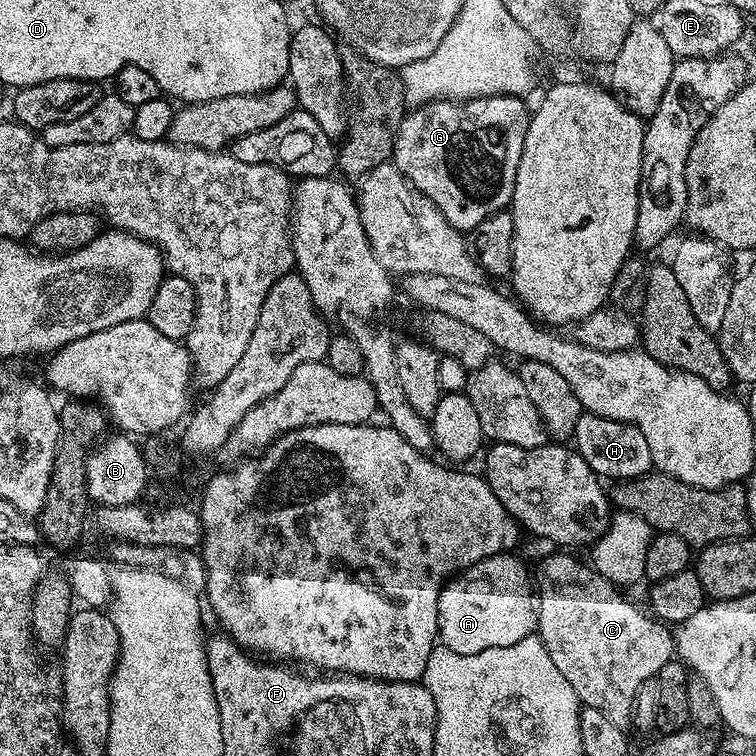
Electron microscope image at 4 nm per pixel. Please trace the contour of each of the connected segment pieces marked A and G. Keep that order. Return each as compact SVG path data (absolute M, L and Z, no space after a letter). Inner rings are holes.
M512 554L487 556L476 564L469 564L459 575L449 579L441 587L438 602L440 627L438 636L443 647L454 650L458 654L478 654L482 650L514 646L514 642L522 642L522 638L531 636L537 631L534 592L533 589L532 592L528 589L528 572L518 557L508 555Z
M475 96L473 100L459 102L455 100L431 100L428 104L413 107L400 122L400 128L396 132L396 142L392 145L391 159L394 161L396 169L423 196L430 198L430 202L434 202L434 206L438 206L438 210L444 215L446 222L450 222L450 226L454 226L459 231L467 234L472 231L474 226L478 226L478 222L482 222L482 218L490 218L490 214L505 211L511 205L514 182L518 174L518 162L522 158L522 146L526 142L526 130L530 119L529 109L524 109L524 103L525 101L518 96Z

